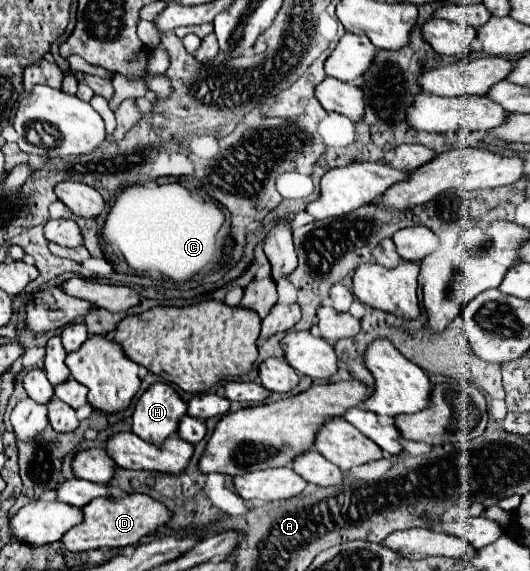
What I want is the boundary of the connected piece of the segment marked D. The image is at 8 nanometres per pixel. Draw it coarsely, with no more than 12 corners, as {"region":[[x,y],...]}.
{"region":[[147,494],[95,498],[61,540],[71,552],[125,548],[171,520]]}

